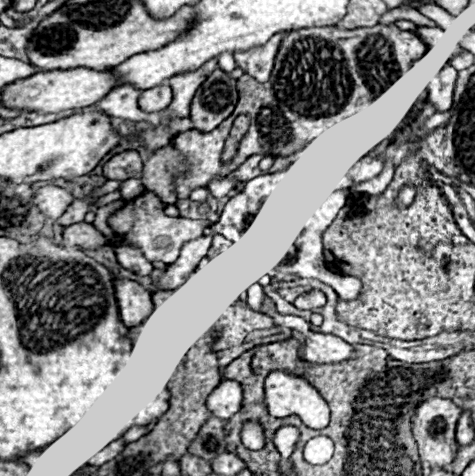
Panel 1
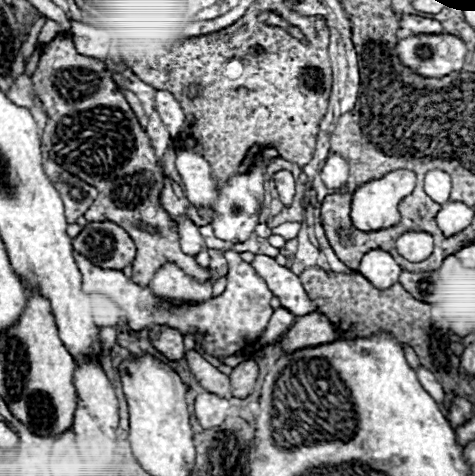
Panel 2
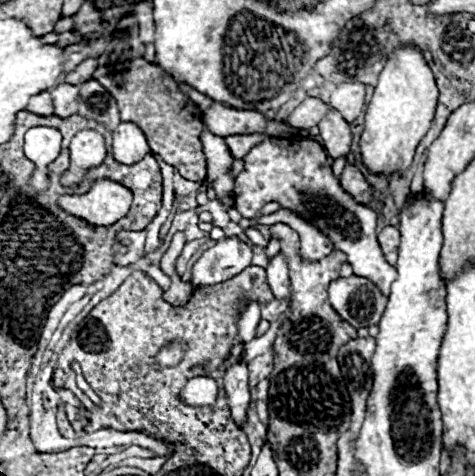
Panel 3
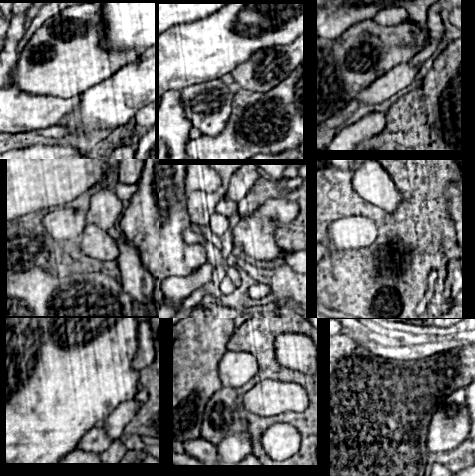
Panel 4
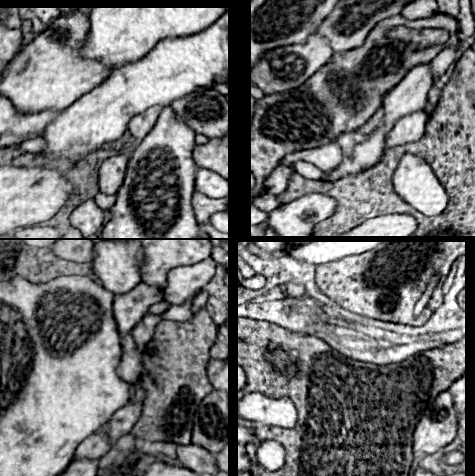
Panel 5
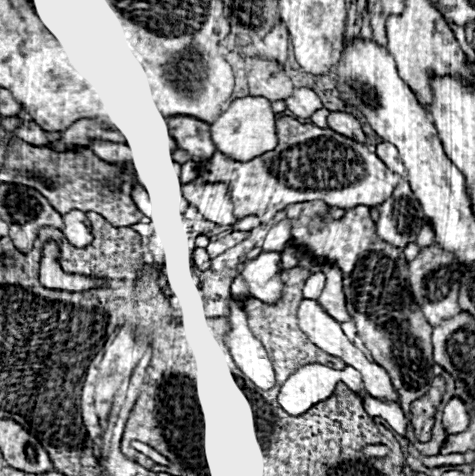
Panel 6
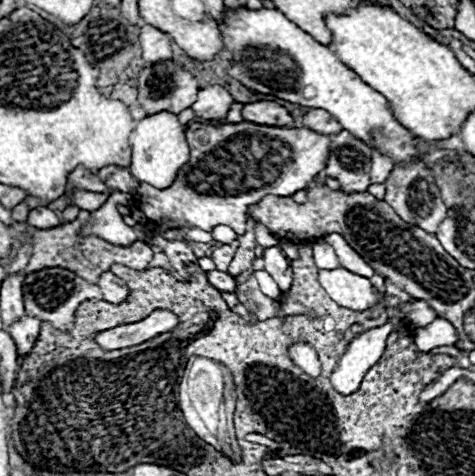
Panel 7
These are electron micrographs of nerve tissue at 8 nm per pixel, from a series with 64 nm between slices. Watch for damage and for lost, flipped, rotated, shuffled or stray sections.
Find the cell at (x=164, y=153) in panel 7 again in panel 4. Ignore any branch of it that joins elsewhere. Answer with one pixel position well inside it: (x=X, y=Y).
(x=139, y=284)

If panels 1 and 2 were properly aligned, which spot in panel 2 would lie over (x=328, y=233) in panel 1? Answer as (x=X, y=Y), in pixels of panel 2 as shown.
(x=219, y=164)

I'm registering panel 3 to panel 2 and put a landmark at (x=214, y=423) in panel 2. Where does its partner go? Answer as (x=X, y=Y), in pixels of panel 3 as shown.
(x=352, y=91)

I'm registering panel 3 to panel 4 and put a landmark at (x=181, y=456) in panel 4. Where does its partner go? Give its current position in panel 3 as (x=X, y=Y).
(x=85, y=52)

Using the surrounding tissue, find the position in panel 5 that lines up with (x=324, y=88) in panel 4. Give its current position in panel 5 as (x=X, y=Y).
(x=353, y=97)

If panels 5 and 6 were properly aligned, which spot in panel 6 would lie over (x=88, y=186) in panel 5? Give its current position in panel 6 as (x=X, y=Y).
(x=331, y=100)

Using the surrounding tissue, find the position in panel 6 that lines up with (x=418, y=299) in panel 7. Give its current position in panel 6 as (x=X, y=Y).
(x=378, y=367)

